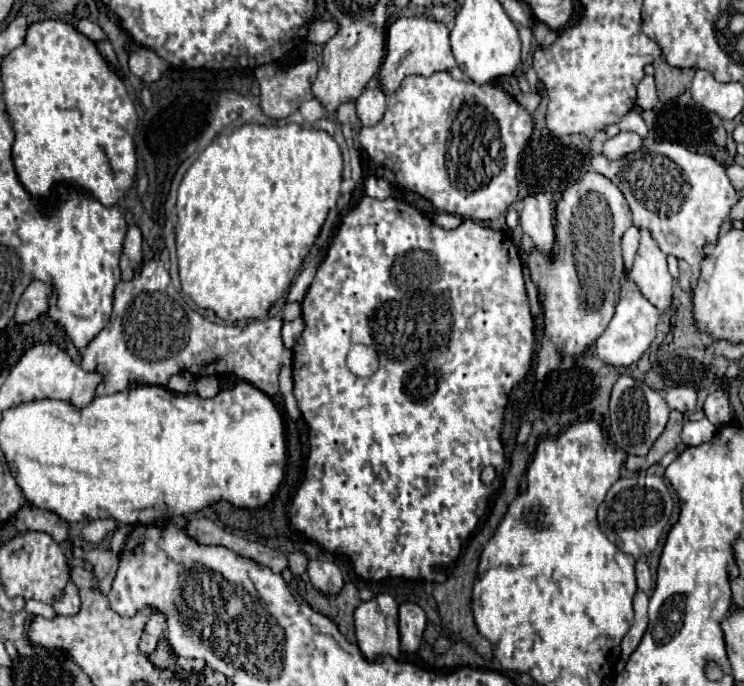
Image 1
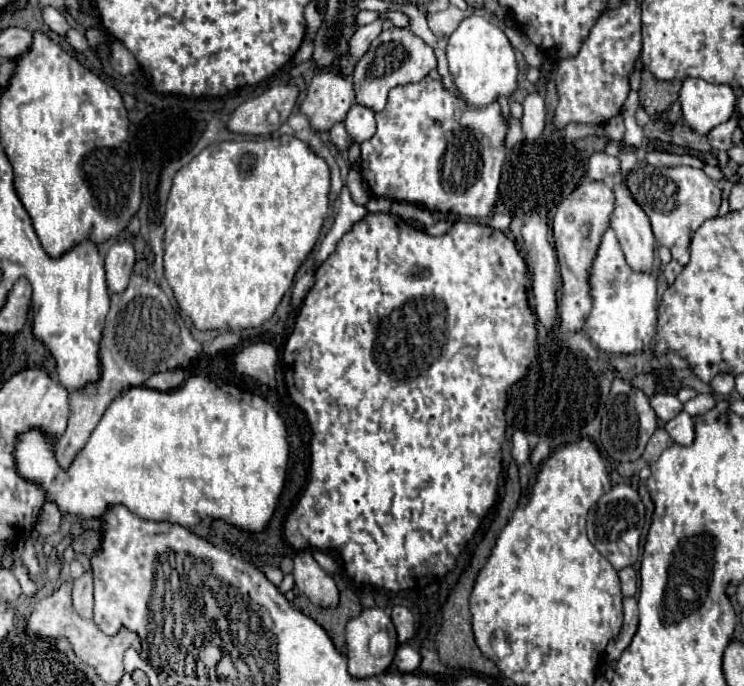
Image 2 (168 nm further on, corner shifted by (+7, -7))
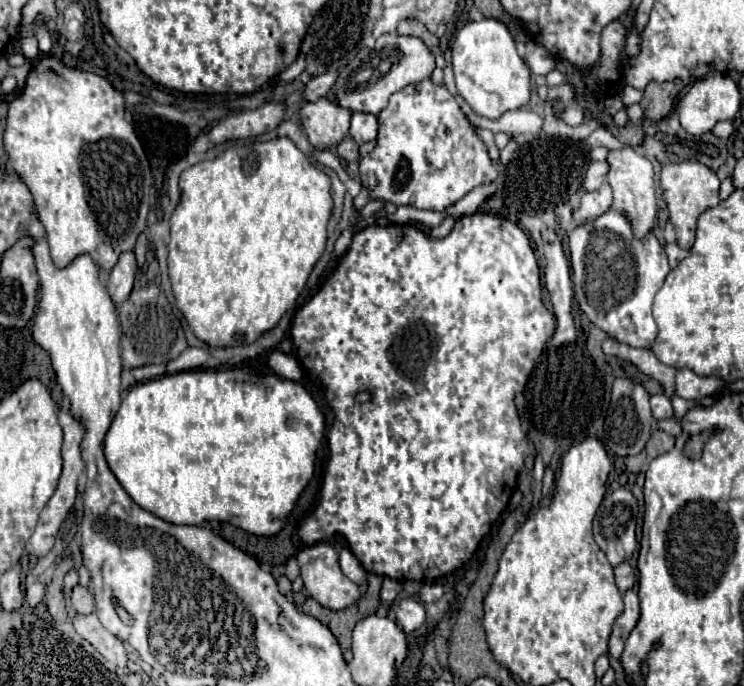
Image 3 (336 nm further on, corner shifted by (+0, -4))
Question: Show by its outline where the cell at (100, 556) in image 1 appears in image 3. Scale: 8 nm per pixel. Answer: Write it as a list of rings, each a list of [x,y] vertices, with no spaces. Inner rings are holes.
[[[76,584],[74,590],[72,590],[72,596],[70,596],[70,602],[72,602],[72,608],[80,614],[94,612],[94,598],[92,598],[92,594],[86,586]]]

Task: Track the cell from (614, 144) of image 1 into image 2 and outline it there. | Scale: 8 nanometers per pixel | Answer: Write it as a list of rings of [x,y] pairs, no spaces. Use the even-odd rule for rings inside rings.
[[[593,153],[589,157],[589,169],[587,175],[593,181],[603,181],[619,171],[619,159],[611,157],[607,153]]]

